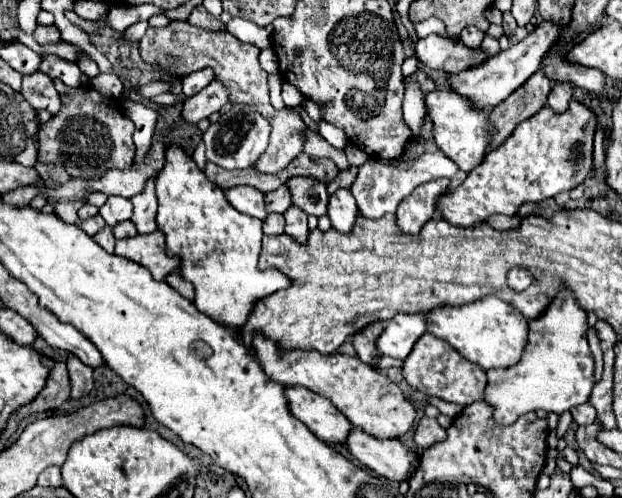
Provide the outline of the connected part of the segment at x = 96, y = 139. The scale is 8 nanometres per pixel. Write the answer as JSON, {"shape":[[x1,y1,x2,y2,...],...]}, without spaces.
{"shape":[[55,79,55,89,61,95,61,111,39,129,39,161,63,163,71,177,101,177,107,169,127,169,135,157,133,131,135,125,125,117,117,99,105,97,91,85,67,87]]}

